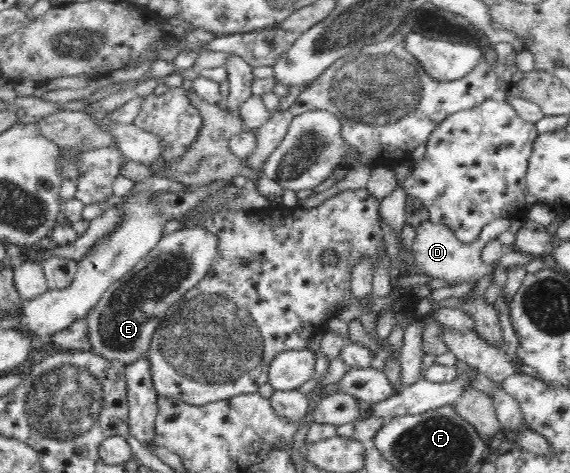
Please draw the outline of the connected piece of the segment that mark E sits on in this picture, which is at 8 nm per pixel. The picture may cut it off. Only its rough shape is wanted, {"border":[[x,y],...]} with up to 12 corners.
{"border":[[164,234],[83,318],[91,351],[146,357],[166,311],[206,276],[217,236]]}

